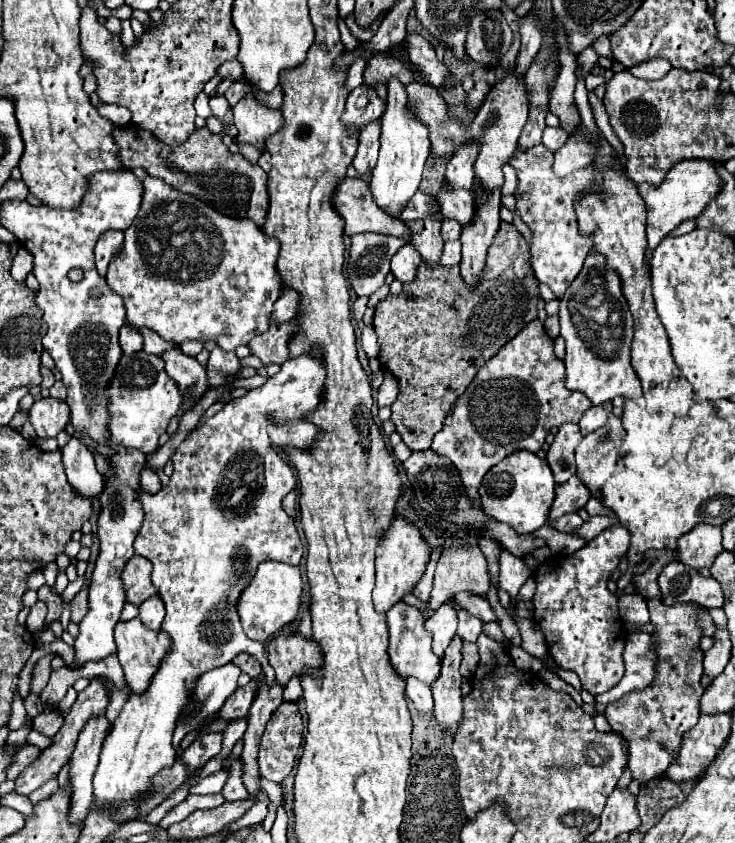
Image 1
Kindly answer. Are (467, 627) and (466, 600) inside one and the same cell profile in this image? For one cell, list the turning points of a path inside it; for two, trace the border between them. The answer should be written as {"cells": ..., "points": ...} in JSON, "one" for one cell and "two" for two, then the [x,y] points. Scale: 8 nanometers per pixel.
{"cells":"two","points":[[462,609],[467,610],[468,612],[470,612],[470,614],[473,614],[474,616],[480,618],[483,624]]}

